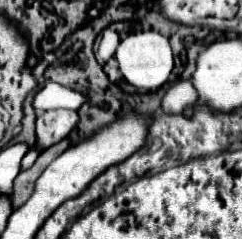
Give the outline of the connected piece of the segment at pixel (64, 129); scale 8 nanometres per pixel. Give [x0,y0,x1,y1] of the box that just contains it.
[36,110,76,148]

